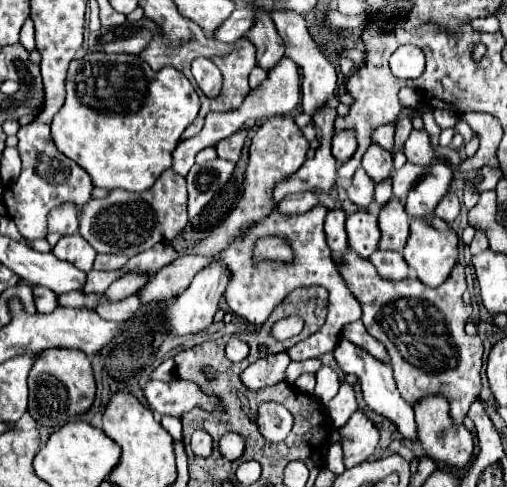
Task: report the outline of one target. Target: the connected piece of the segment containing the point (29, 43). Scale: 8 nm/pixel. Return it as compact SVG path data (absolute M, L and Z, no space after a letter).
M31 19L21 29L21 45L27 51L35 51L35 37L33 37L33 21Z

